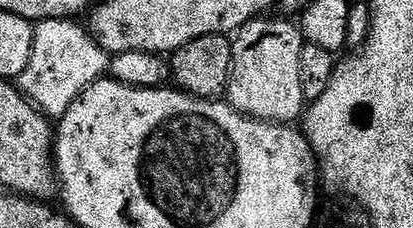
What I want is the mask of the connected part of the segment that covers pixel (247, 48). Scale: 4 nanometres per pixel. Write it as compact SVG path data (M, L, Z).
M247 20L233 33L228 44L228 75L224 100L236 112L252 120L286 122L294 112L294 88L290 85L290 63L295 63L296 28L286 20Z

